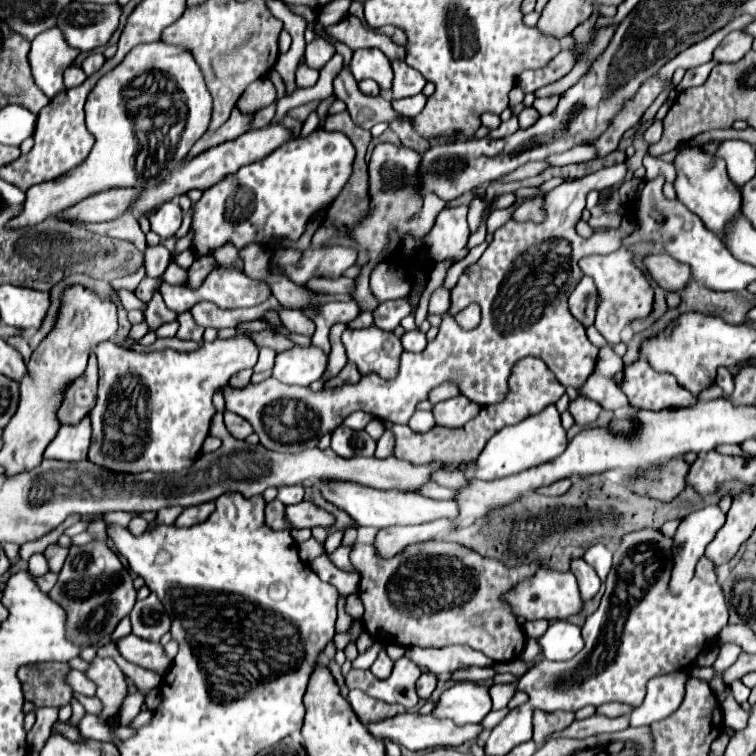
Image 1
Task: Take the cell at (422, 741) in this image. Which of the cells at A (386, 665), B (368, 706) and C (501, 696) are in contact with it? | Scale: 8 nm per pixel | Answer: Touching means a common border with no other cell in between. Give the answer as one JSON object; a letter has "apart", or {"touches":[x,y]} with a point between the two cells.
{"A":"apart","B":{"touches":[385,718]},"C":"apart"}

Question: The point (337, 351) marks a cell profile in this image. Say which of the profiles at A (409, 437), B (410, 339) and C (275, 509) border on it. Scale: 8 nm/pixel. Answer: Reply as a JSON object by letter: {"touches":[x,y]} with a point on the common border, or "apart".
{"A":"apart","B":"apart","C":"apart"}

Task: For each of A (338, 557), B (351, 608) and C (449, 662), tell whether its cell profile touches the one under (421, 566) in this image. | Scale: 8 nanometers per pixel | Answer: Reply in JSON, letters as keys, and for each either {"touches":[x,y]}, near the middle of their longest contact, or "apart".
{"A":{"touches":[349,558]},"B":{"touches":[362,605]},"C":{"touches":[453,645]}}

